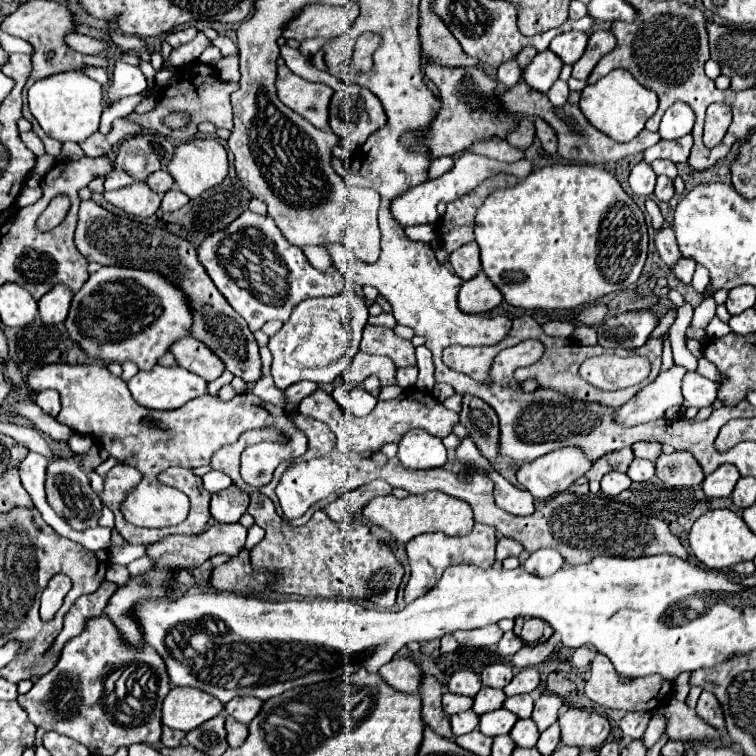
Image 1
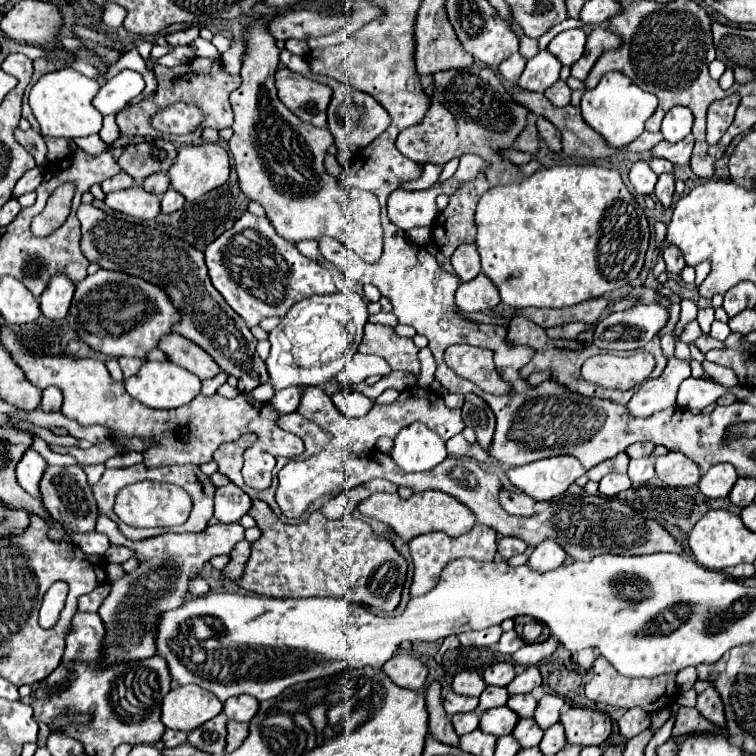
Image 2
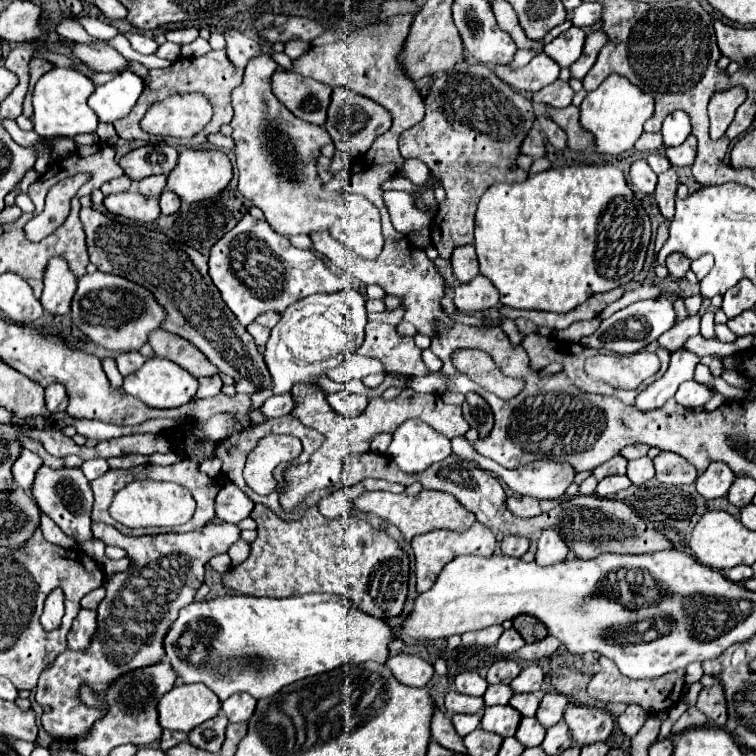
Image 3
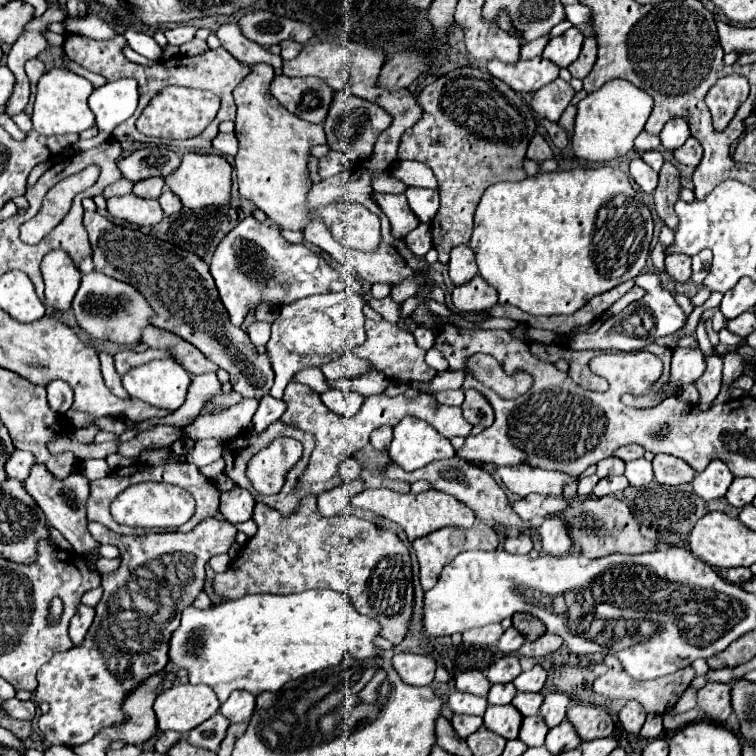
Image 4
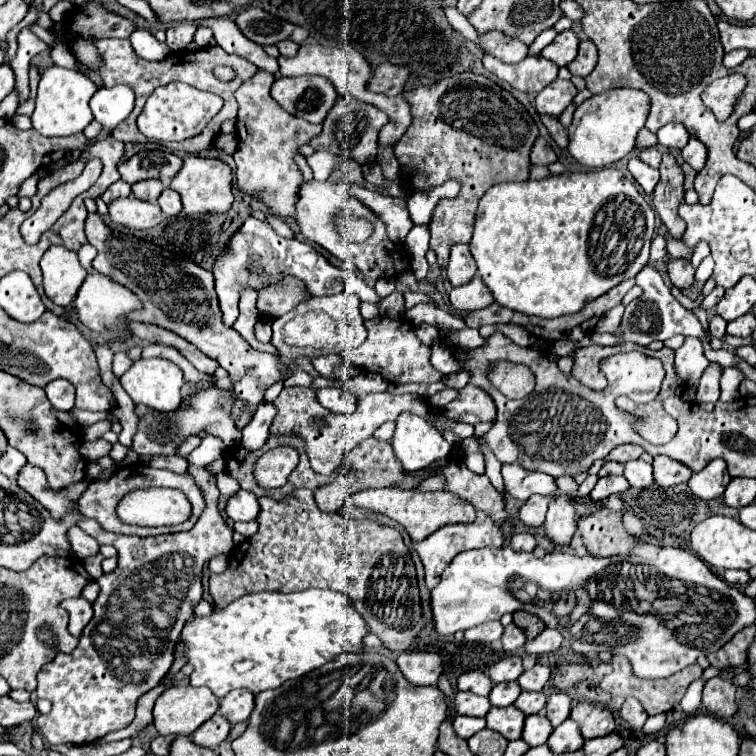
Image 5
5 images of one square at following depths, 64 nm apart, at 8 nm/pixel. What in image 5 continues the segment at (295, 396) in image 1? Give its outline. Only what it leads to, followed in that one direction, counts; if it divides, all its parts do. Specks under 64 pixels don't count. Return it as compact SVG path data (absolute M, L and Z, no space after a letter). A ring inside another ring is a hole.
M262 400L248 426L242 428L242 446L246 450L256 450L266 442L274 416L276 416L276 406L268 400Z

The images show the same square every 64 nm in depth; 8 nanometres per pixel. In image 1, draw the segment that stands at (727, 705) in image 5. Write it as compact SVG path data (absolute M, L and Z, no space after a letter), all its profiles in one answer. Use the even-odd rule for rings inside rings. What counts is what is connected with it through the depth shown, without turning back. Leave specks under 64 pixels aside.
M702 692L696 704L696 714L708 722L710 726L714 726L716 730L724 728L724 716L722 716L722 708L718 704L718 700L710 694L710 692Z

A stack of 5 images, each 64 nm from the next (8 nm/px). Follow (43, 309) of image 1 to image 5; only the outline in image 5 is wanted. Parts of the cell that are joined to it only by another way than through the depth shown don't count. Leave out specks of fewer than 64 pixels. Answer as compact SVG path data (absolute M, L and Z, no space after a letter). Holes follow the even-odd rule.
M52 246L42 256L40 268L44 274L46 296L54 304L68 308L86 276L84 268L78 262L76 252L64 246Z

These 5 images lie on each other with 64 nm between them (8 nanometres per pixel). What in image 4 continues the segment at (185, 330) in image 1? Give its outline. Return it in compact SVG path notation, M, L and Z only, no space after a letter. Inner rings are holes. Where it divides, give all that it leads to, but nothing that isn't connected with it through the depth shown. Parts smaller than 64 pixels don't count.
M100 272L82 276L80 288L72 302L72 310L78 326L86 330L94 340L114 342L120 346L138 344L142 340L142 330L150 326L150 320L156 314L148 300L132 284L104 276Z

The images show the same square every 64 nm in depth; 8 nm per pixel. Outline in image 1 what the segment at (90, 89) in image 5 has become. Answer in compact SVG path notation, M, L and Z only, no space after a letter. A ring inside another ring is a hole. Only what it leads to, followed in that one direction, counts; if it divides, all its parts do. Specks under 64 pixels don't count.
M64 72L34 82L28 90L28 106L42 130L58 142L84 142L98 130L100 114L104 110L102 86L84 72Z

